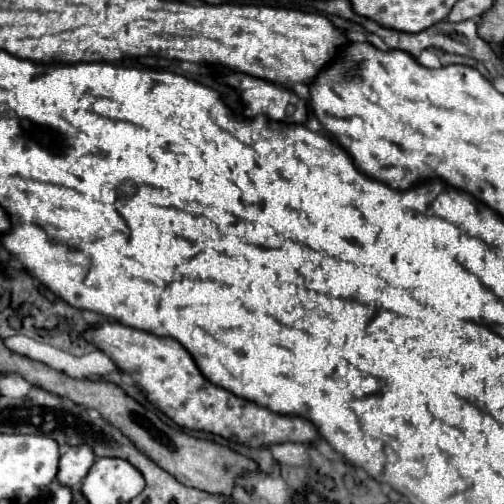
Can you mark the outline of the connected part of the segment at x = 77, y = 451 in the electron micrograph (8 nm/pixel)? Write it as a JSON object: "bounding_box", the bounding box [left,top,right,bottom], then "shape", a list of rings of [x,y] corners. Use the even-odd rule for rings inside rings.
{"bounding_box":[56,446,94,486],"shape":[[[78,446],[78,448],[68,448],[58,462],[58,474],[56,474],[56,482],[62,486],[76,486],[84,480],[84,476],[88,474],[90,466],[94,464],[94,454],[90,452],[90,448],[86,446]]]}

